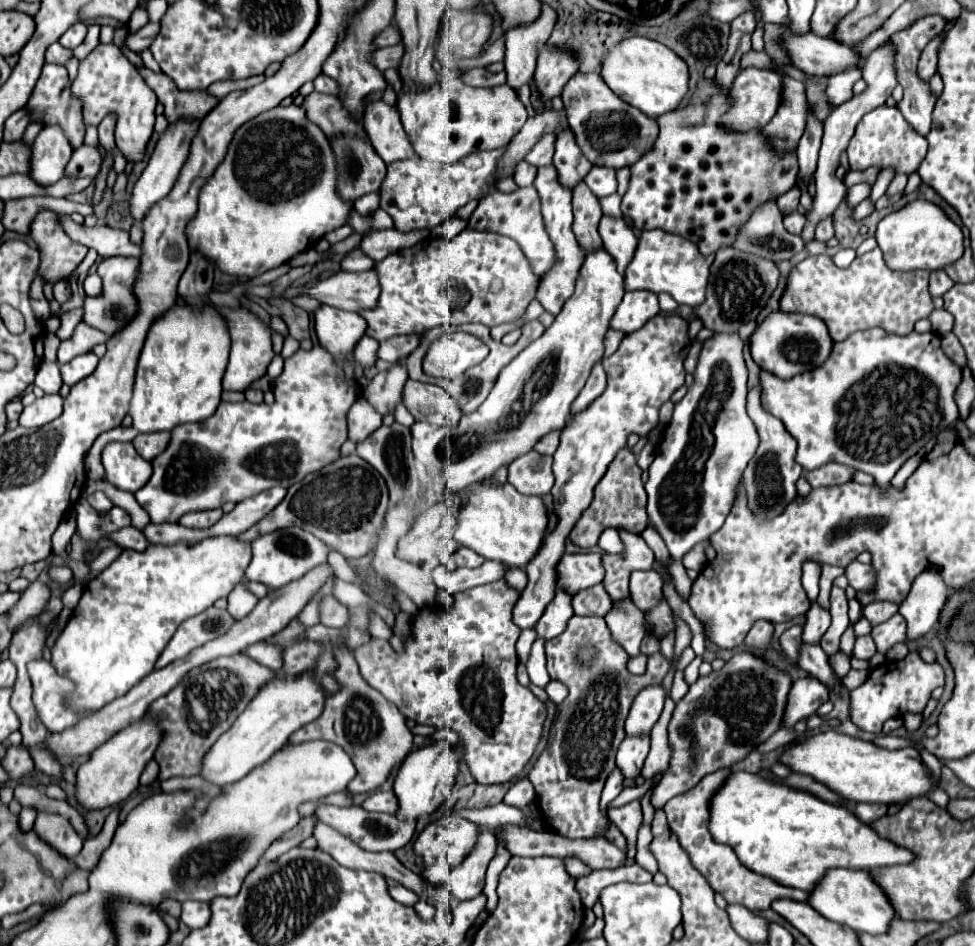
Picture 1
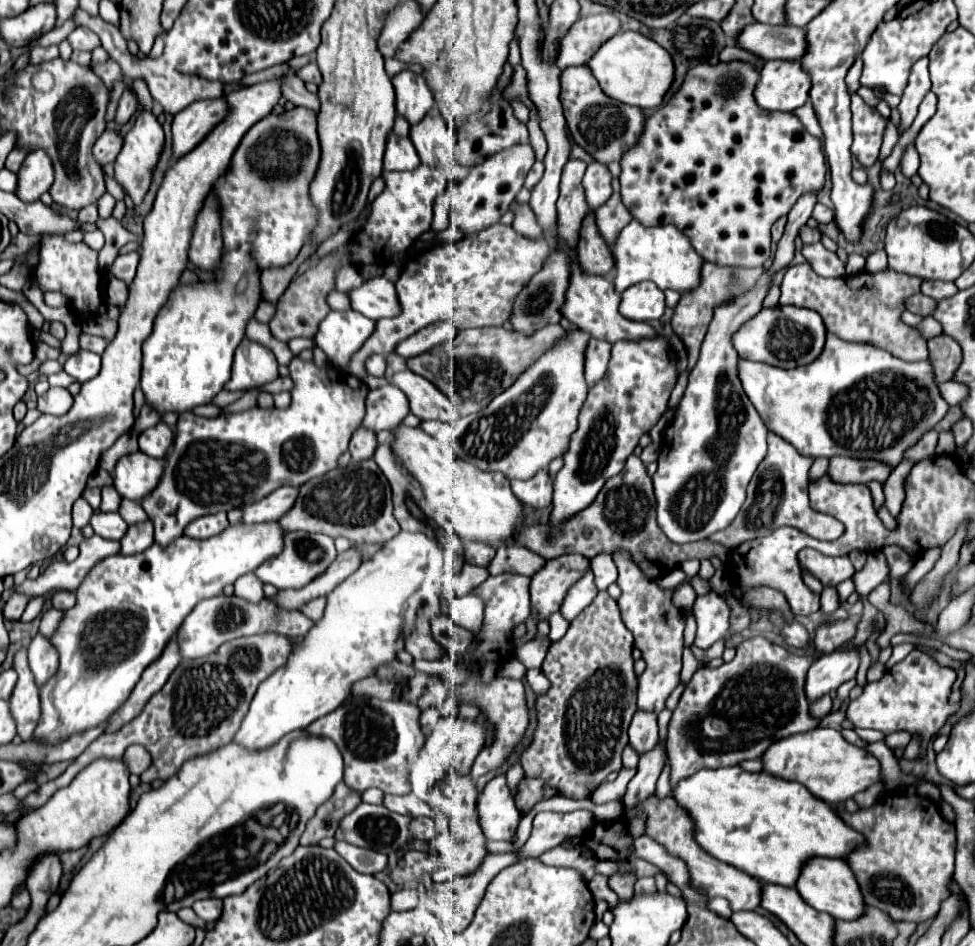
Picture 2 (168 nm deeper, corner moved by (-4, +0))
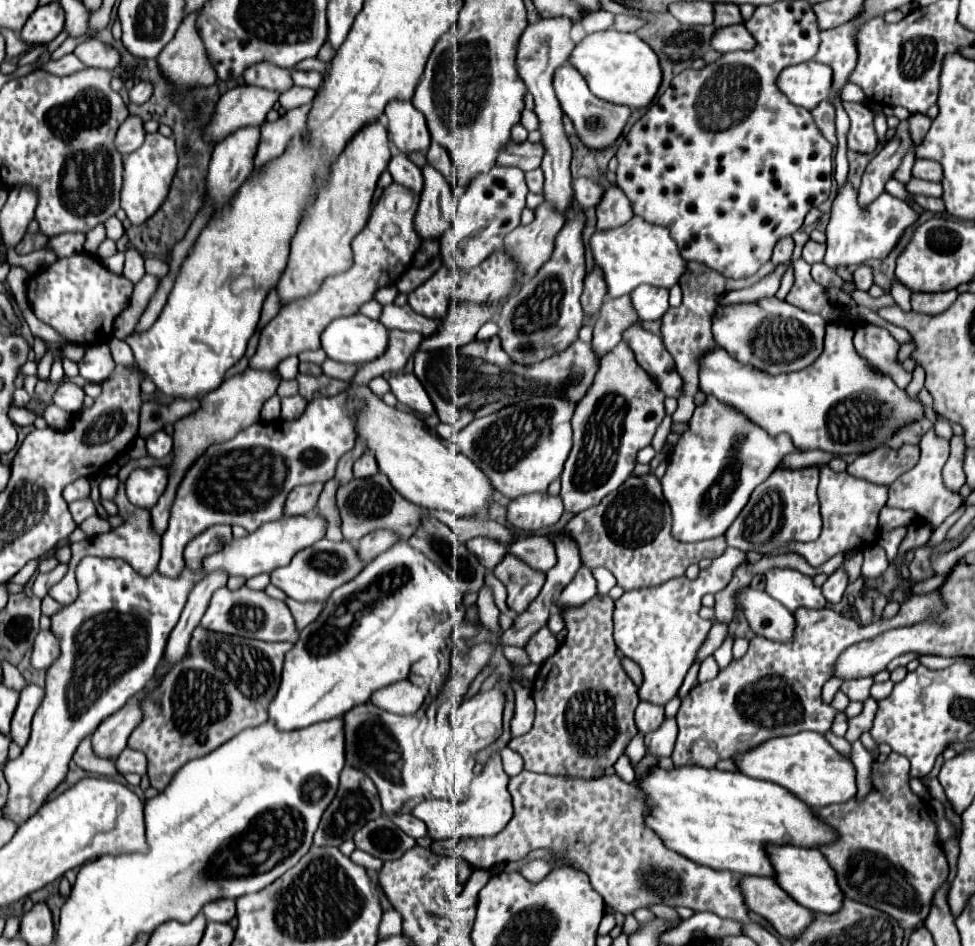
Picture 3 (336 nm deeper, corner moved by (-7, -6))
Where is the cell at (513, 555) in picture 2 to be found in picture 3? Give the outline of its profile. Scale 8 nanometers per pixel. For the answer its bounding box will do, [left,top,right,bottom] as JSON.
[509,534,557,572]

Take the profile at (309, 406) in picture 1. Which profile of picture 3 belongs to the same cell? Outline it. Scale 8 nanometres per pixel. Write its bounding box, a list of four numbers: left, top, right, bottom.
[157,392,361,578]

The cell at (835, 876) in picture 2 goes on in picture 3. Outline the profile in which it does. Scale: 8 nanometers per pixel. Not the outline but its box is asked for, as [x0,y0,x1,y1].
[767,844,843,914]

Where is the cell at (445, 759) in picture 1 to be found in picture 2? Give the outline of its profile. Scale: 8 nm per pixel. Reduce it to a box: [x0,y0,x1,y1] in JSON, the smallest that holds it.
[408,716,484,802]

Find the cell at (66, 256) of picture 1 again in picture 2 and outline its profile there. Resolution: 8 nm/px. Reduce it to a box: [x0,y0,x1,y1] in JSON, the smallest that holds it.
[34,236,102,318]

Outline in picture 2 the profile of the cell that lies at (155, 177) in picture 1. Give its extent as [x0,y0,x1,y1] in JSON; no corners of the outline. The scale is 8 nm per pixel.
[172,98,228,160]

